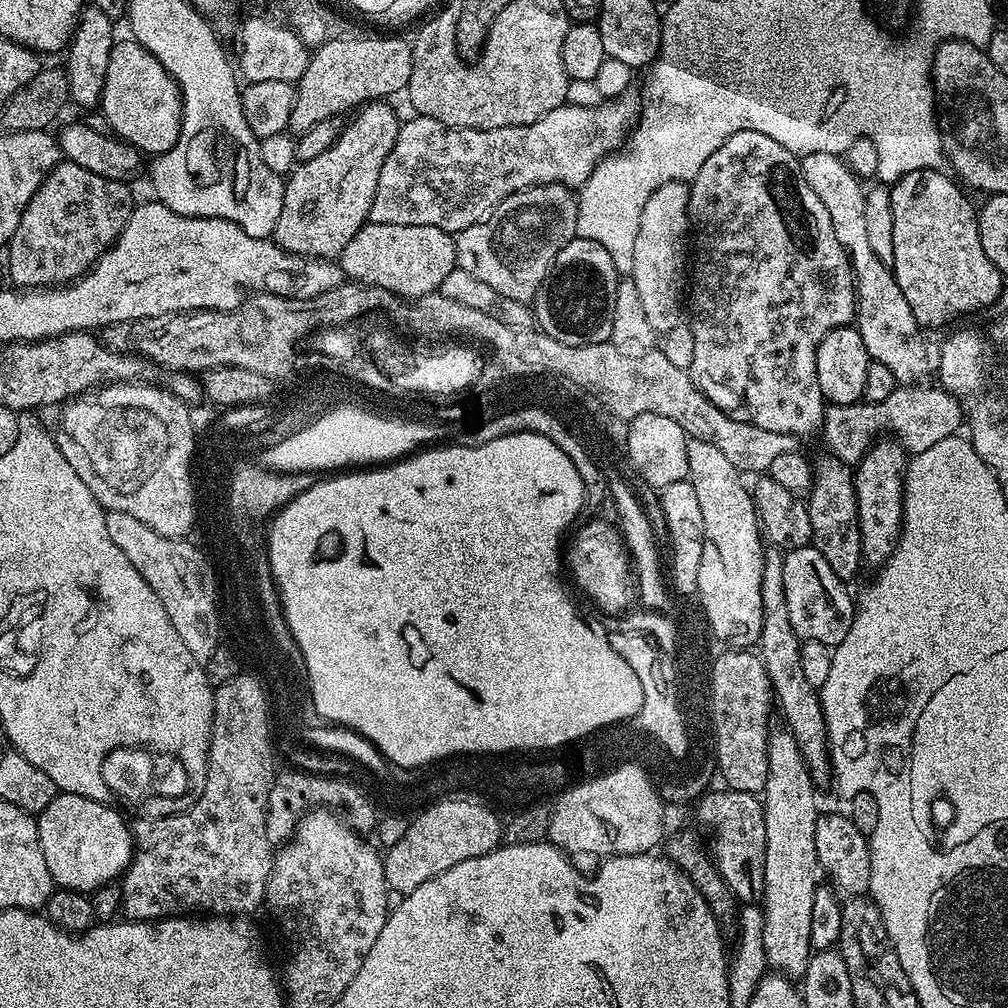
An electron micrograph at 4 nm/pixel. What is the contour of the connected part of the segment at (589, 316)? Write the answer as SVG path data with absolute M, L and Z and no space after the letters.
M573 238L569 244L562 246L548 271L548 277L542 282L534 301L534 320L539 330L558 342L570 346L586 346L590 343L611 341L614 330L614 298L620 285L621 277L614 266L614 258L606 254L598 242Z

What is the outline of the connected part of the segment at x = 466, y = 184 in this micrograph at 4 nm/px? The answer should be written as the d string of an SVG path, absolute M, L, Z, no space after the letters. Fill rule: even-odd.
M631 91L623 92L615 99L589 108L566 102L558 106L558 110L550 110L550 114L542 114L538 122L494 130L448 128L434 118L413 115L412 120L405 119L401 123L394 150L390 150L386 162L382 162L382 174L378 174L378 190L374 190L368 219L373 224L438 226L438 230L455 234L483 220L510 194L535 184L565 184L573 190L579 189L590 178L598 161L627 141L638 119L638 100L632 95Z

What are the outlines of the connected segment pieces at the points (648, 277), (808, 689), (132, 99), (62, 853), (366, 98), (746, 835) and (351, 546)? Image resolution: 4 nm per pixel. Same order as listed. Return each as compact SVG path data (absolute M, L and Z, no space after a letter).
M671 180L654 194L642 206L642 218L638 222L638 238L634 238L634 266L630 279L638 290L638 299L646 310L646 318L650 326L658 334L674 330L681 323L680 316L680 283L684 276L680 271L684 268L684 240L689 239L688 223L688 189L687 183Z
M771 546L764 549L764 565L762 566L762 634L758 645L758 655L766 666L766 674L772 683L775 703L778 705L778 712L788 719L787 731L791 732L793 738L798 742L798 750L806 762L808 772L817 785L823 786L829 783L832 770L832 761L828 751L828 731L826 730L826 718L820 705L820 693L810 682L802 671L802 654L800 645L802 641L798 634L794 634L794 626L790 626L790 614L786 607L786 582L782 582L782 570L784 569L784 556L779 548Z
M125 38L121 44L120 41L113 43L110 66L106 66L106 82L98 108L109 120L113 133L119 139L125 140L127 144L140 149L141 153L169 152L180 137L180 119L182 118L180 88L176 85L175 78L162 66L162 62L158 62L158 58L150 54L150 50L146 50L131 38Z
M60 792L46 810L38 813L38 842L53 885L91 894L104 884L119 881L128 871L134 851L134 832L110 805L82 794Z
M371 34L366 38L326 42L311 53L306 70L295 85L296 97L294 110L290 110L289 129L299 134L310 130L310 126L315 126L323 120L343 117L343 112L351 113L369 102L380 102L385 98L392 98L388 96L394 95L395 92L403 93L410 82L411 69L412 44L409 41L399 40L396 36Z
M712 790L695 805L696 816L712 831L710 859L732 895L741 905L759 905L764 898L766 866L766 818L759 795L751 792Z
M520 432L512 433L506 437L495 438L485 445L468 446L461 442L455 442L449 448L429 447L427 450L417 451L399 462L389 463L387 466L376 466L371 470L352 470L347 474L336 474L333 480L320 480L317 484L309 486L305 492L300 492L280 513L272 525L266 528L266 547L269 560L269 570L274 581L275 588L279 592L280 609L284 613L284 620L288 624L288 630L292 635L296 648L300 652L302 664L312 668L312 688L316 688L316 704L320 704L320 712L328 712L328 716L336 716L336 720L348 720L348 724L356 724L356 728L364 728L368 736L380 740L380 748L388 752L388 756L396 756L401 768L409 764L417 764L417 761L429 759L457 749L489 749L499 750L508 747L538 746L542 742L558 742L568 740L585 732L590 726L606 723L606 718L624 716L632 718L643 704L642 685L638 674L626 666L626 658L622 654L614 654L614 646L610 646L608 632L600 624L591 624L582 613L576 609L570 593L564 589L564 580L560 577L560 564L562 568L562 552L560 556L560 539L564 531L572 524L575 516L581 515L581 508L585 503L583 480L575 469L574 462L570 460L549 438L539 436L536 433Z

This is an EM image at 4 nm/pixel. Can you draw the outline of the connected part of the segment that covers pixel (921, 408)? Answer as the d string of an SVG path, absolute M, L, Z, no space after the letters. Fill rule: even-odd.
M898 386L892 391L890 398L882 398L882 402L873 404L828 404L824 410L822 429L824 444L828 447L825 449L842 463L855 466L877 438L895 438L904 447L905 453L915 454L930 450L930 446L942 442L942 438L957 435L965 419L961 401L940 386L920 387L924 386Z

